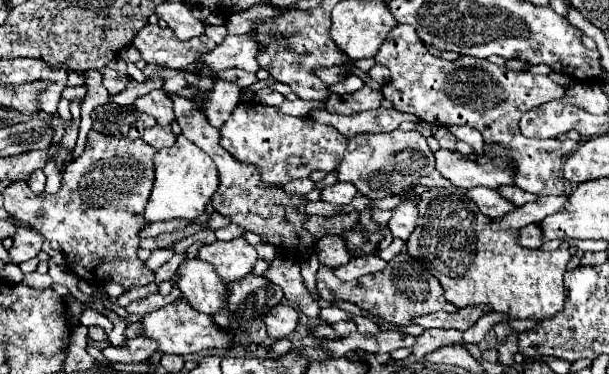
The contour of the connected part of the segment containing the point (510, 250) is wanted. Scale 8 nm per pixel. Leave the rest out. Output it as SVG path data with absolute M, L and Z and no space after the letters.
M452 187L452 189L430 189L426 193L422 193L422 201L418 203L418 211L420 211L420 221L418 221L418 227L414 229L414 233L410 235L408 239L408 253L420 261L422 267L430 269L432 275L436 275L436 279L440 281L440 285L444 287L444 297L454 303L458 309L464 309L464 307L472 307L472 305L486 305L490 311L494 313L504 313L508 315L510 319L532 319L532 321L544 321L544 319L552 319L556 313L560 313L564 309L564 273L566 273L566 265L570 261L570 251L568 251L568 243L564 241L560 245L560 249L552 251L552 253L544 253L540 249L526 249L526 247L520 247L516 243L516 231L492 231L490 229L490 219L486 215L480 213L480 209L476 207L476 203L472 203L468 197L466 197L466 189L458 189L458 187Z

